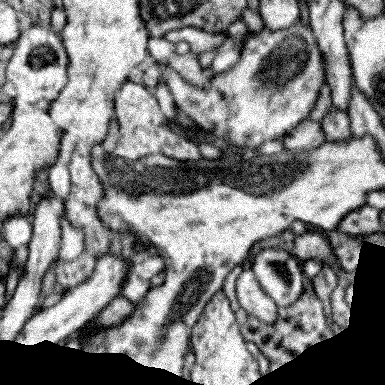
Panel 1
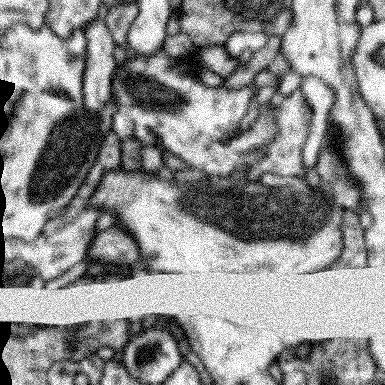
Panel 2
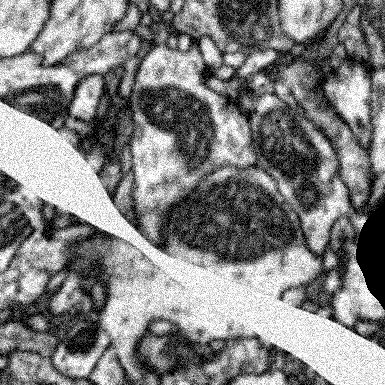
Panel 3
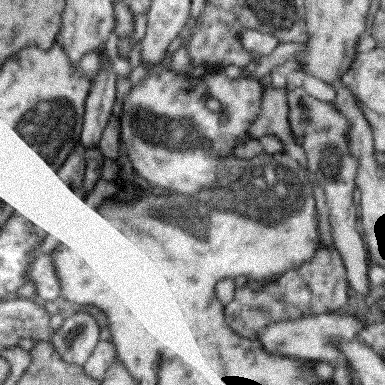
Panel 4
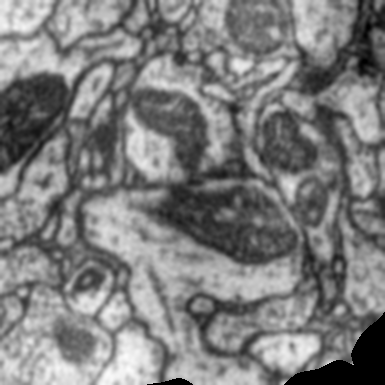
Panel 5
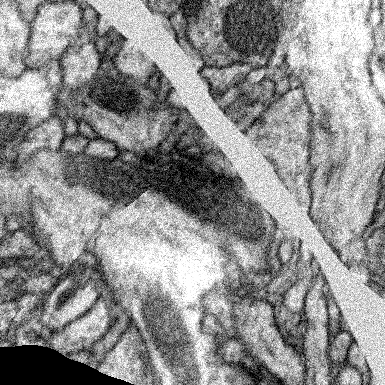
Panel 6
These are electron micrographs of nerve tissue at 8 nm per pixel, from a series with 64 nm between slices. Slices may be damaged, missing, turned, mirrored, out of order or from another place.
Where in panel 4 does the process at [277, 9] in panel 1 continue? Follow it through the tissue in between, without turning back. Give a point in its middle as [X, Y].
[169, 11]

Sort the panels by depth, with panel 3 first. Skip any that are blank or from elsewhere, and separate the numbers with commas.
3, 5, 4, 2, 1, 6

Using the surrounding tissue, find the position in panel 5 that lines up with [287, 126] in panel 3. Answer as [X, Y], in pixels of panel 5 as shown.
[289, 124]

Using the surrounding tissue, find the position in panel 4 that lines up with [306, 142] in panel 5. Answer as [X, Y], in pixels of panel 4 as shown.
[326, 115]

